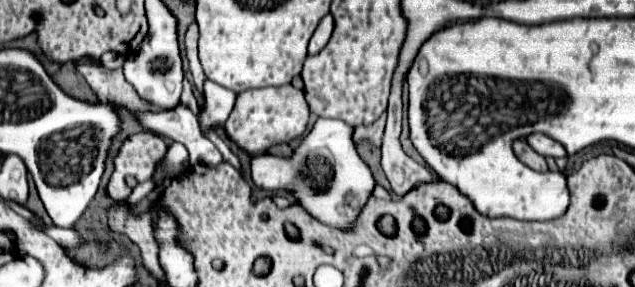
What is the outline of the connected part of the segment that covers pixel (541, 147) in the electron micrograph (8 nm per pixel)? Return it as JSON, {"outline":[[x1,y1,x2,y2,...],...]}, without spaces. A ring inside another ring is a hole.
{"outline":[[541,133,529,135,529,137,527,137,527,143,529,143,539,155,543,155,543,157,555,157,555,159,557,159,557,157,565,157,565,155,567,155,561,143,553,141,551,137,541,135]]}

